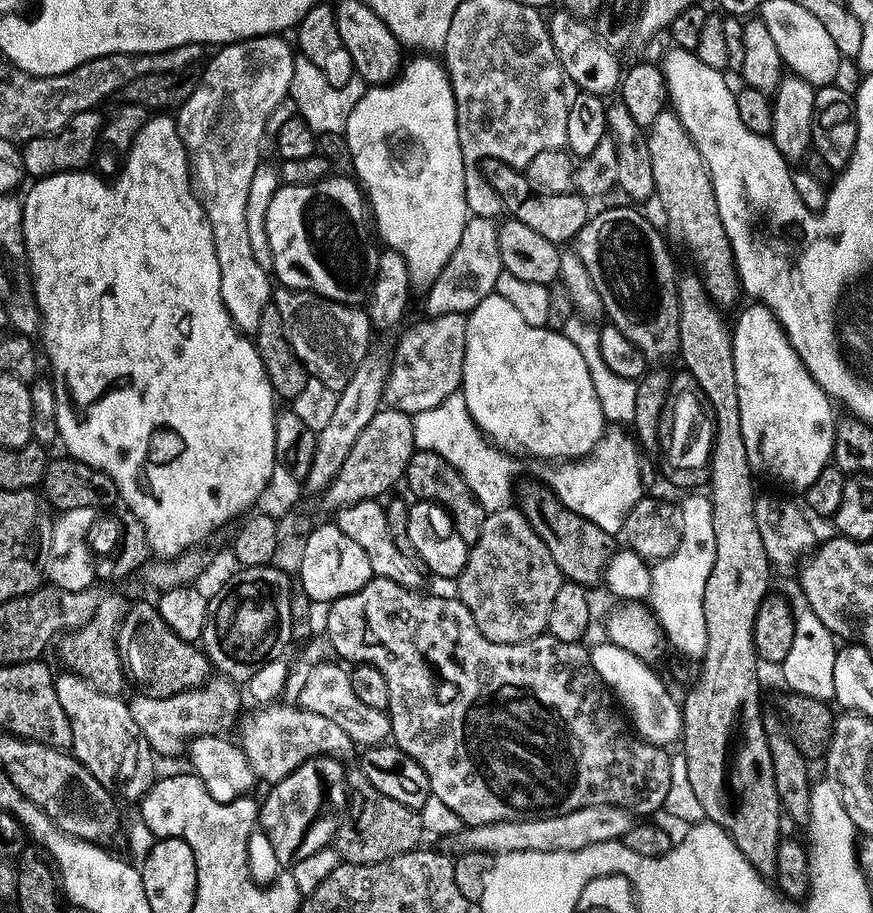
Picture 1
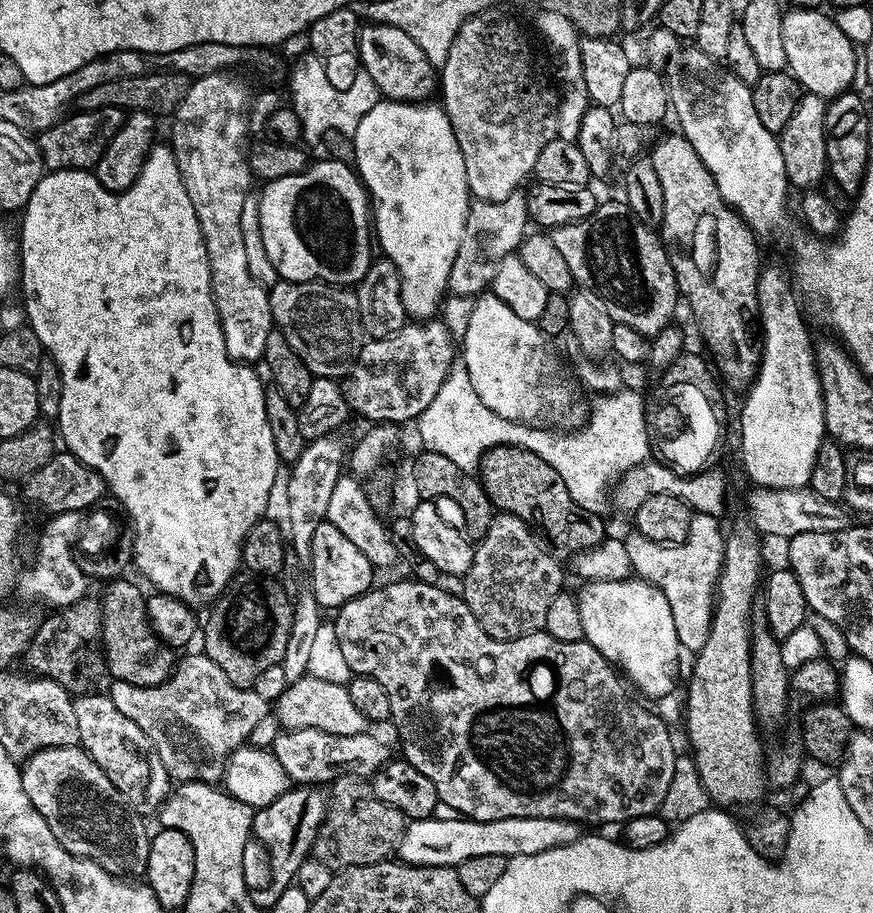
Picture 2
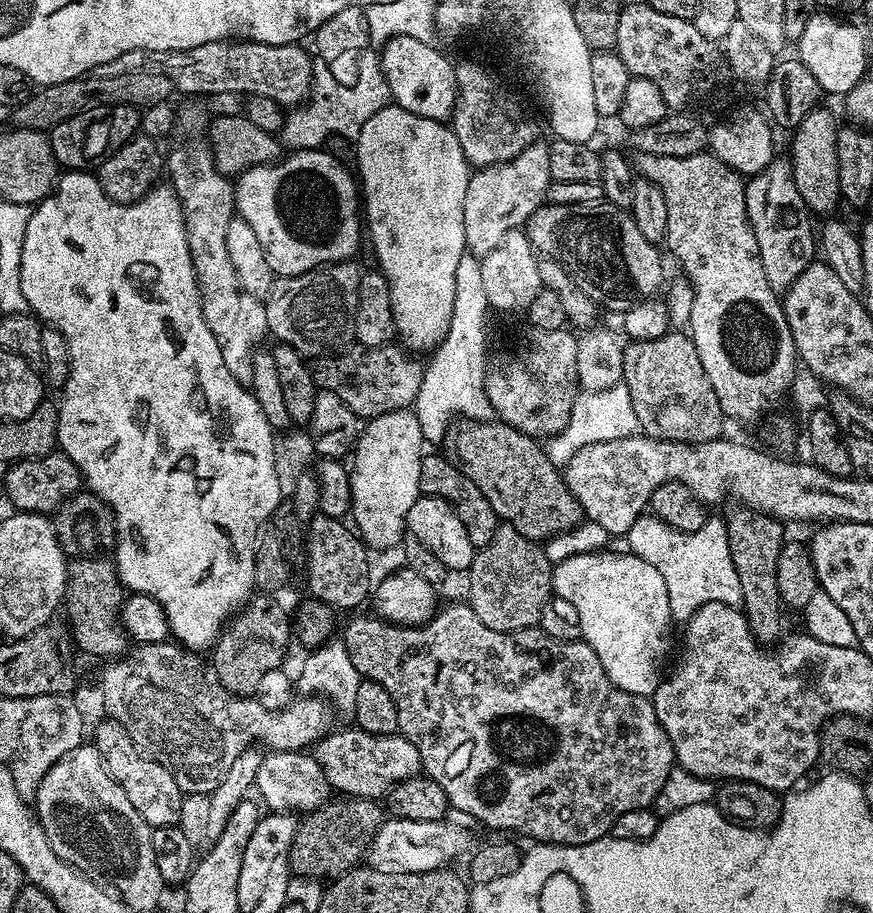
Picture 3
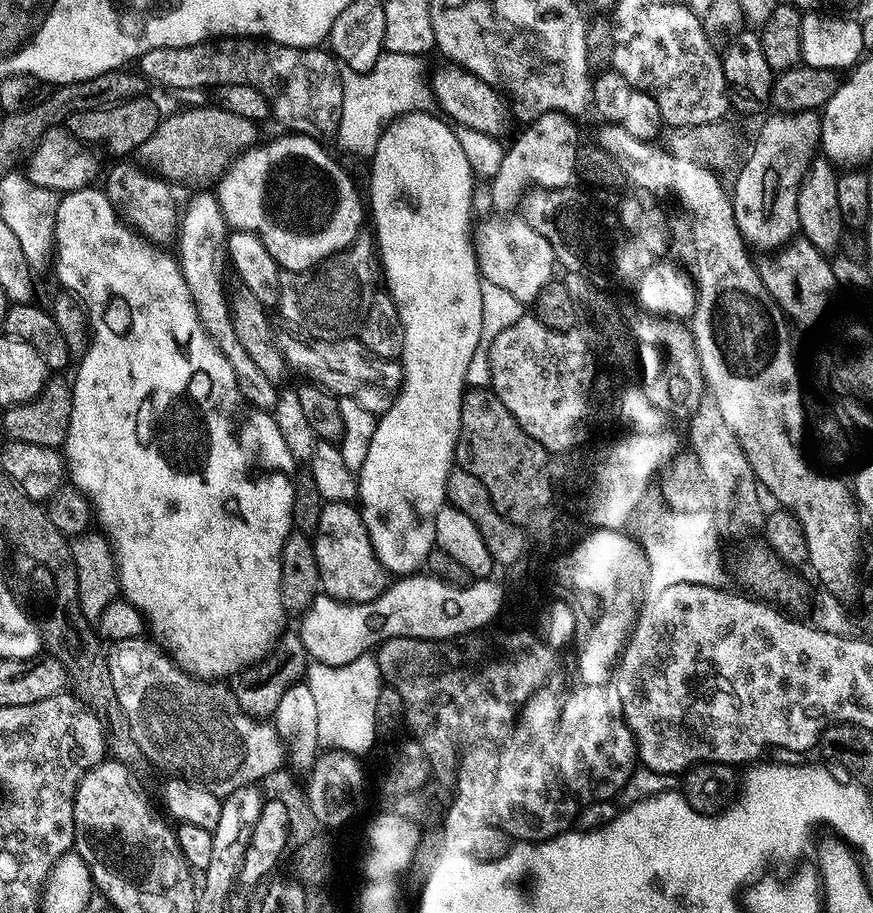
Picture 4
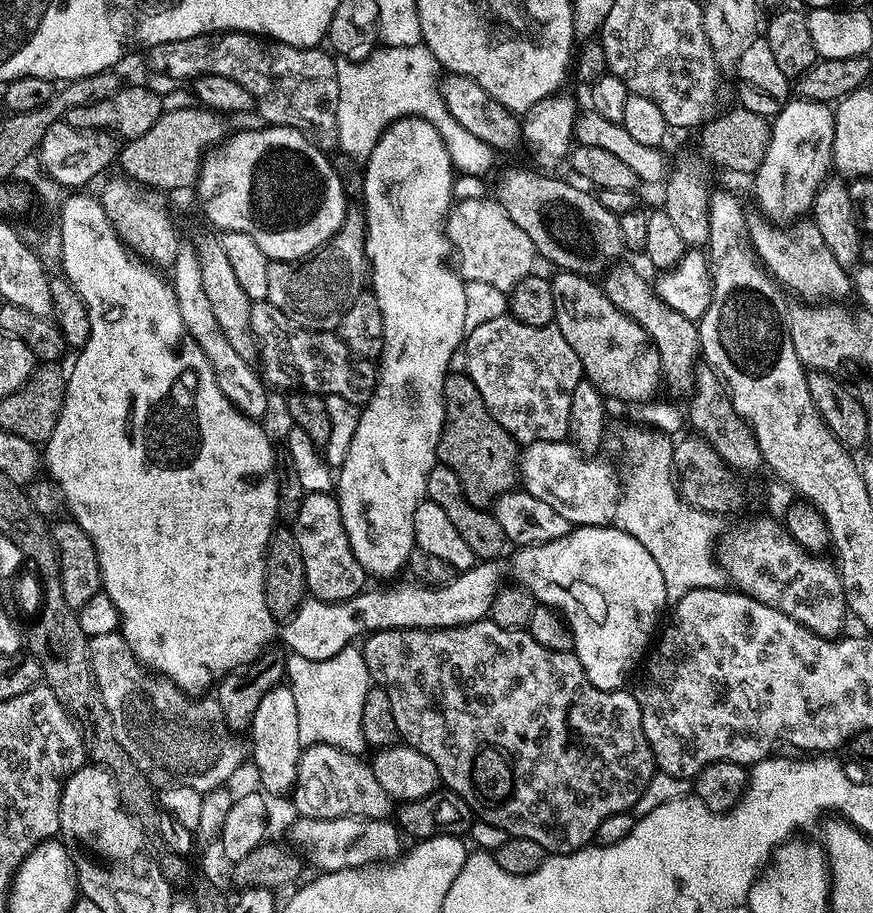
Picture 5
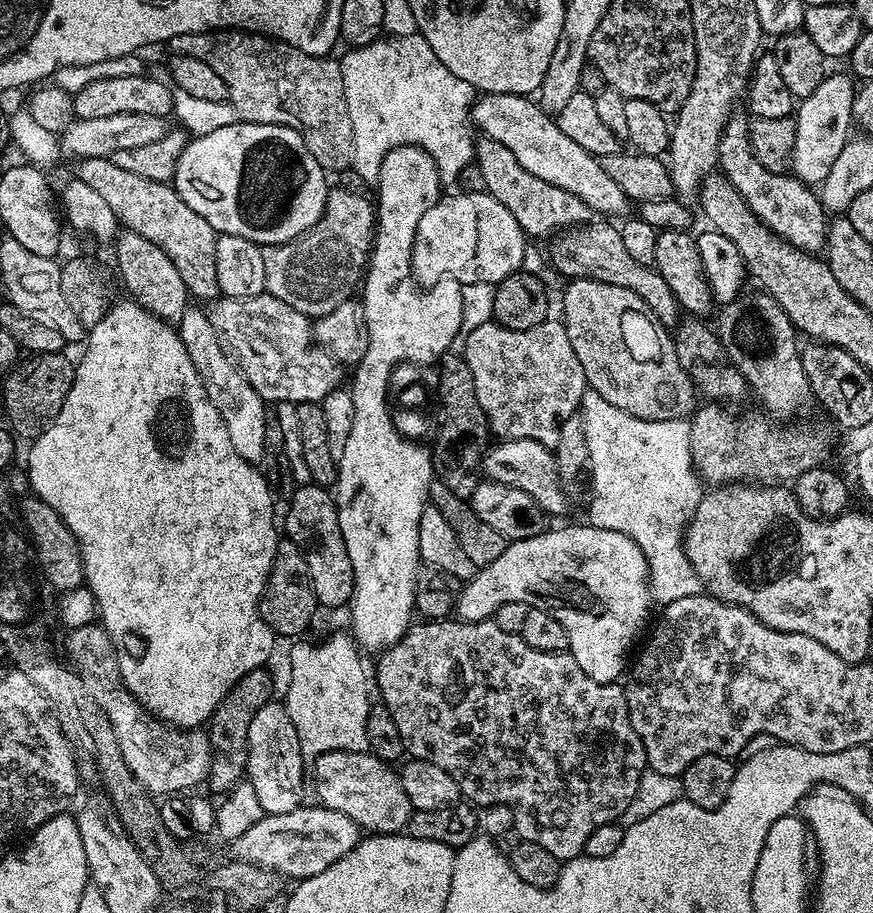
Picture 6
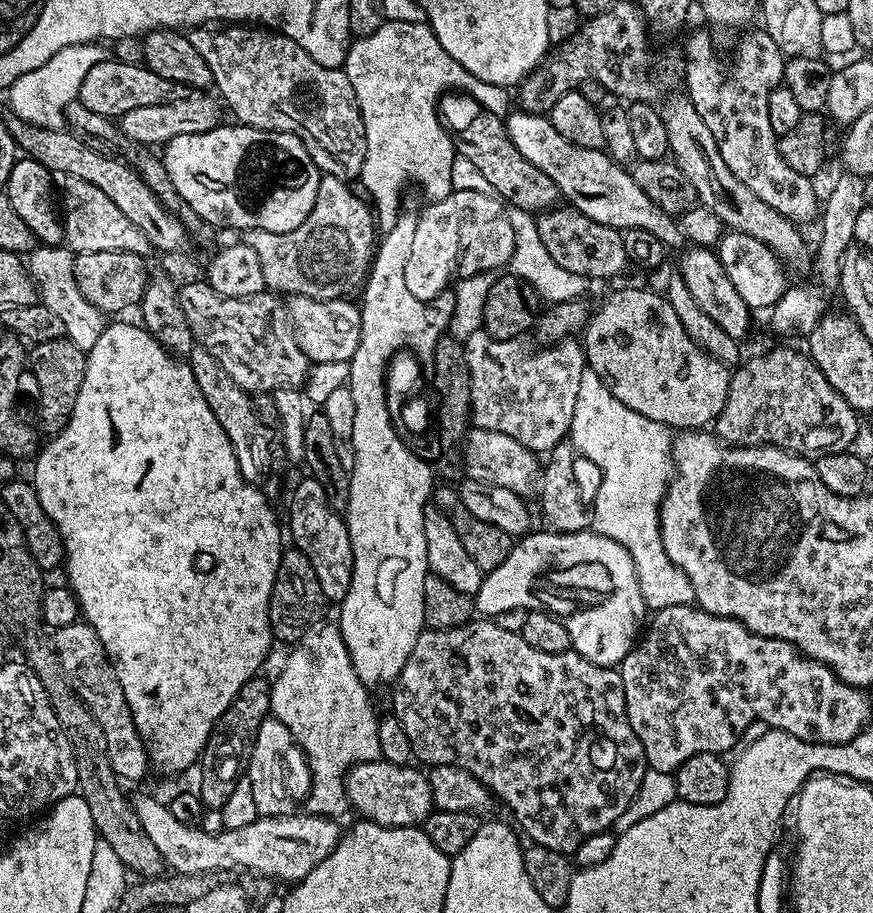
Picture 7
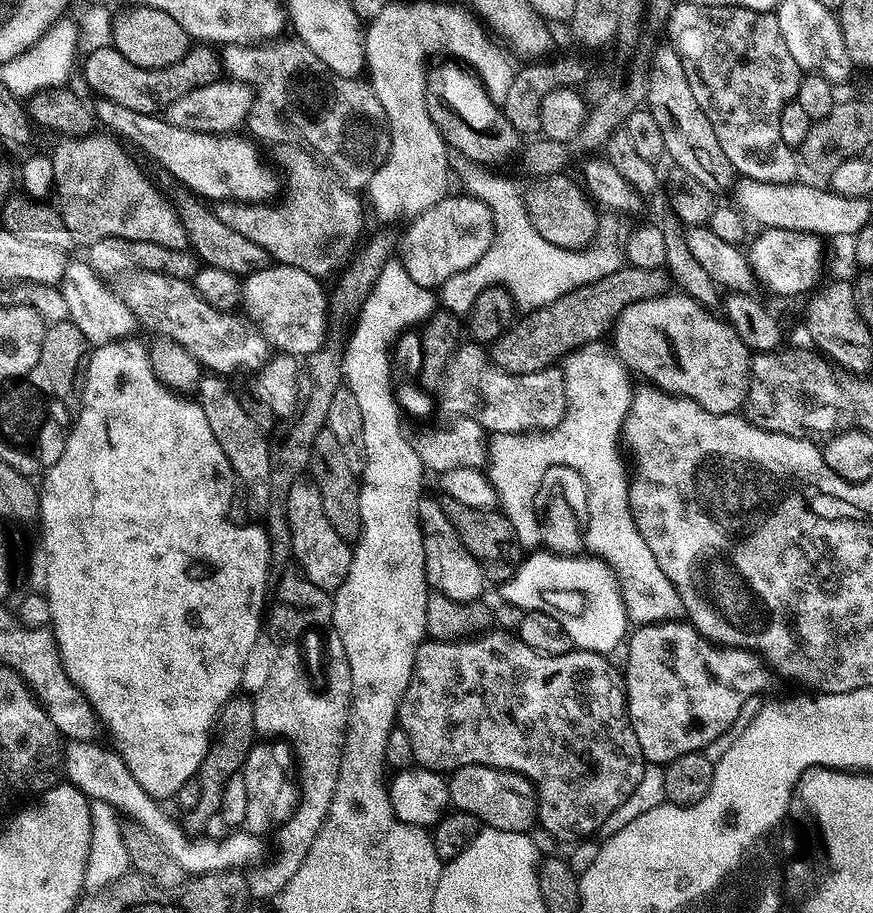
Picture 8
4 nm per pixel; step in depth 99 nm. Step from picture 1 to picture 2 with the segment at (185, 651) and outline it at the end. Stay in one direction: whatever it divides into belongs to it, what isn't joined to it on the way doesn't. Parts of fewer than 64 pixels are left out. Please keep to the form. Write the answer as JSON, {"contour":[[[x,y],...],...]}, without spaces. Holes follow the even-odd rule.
{"contour":[[[127,578],[114,579],[107,585],[108,588],[102,595],[102,634],[101,641],[104,646],[104,663],[107,675],[113,676],[116,680],[121,680],[121,685],[142,686],[143,688],[153,688],[159,684],[165,684],[176,670],[178,663],[177,653],[168,644],[165,644],[156,631],[152,629],[152,624],[148,621],[148,602],[146,592],[143,592],[138,585]]]}

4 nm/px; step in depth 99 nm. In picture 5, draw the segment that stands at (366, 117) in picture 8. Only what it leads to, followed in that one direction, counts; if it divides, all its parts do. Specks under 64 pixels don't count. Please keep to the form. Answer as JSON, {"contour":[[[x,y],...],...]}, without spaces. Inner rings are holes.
{"contour":[[[221,32],[210,36],[194,36],[192,38],[182,38],[178,42],[162,42],[158,46],[147,49],[149,66],[161,74],[168,74],[171,78],[179,82],[188,82],[197,76],[221,76],[222,78],[230,78],[234,82],[238,82],[238,86],[246,86],[246,90],[250,90],[250,94],[256,103],[255,109],[260,112],[262,118],[268,126],[277,128],[293,128],[302,133],[302,135],[311,142],[315,148],[321,152],[331,153],[331,148],[335,149],[340,142],[340,131],[338,130],[338,106],[340,105],[340,75],[336,73],[336,60],[333,59],[327,51],[320,52],[319,47],[315,48],[295,48],[289,44],[283,44],[280,40],[270,40],[263,36],[253,36],[250,32]]]}

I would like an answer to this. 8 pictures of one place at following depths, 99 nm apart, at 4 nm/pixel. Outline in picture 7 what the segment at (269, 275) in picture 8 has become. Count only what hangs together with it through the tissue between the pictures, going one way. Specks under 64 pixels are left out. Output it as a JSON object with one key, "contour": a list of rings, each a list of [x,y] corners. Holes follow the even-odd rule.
{"contour":[[[305,296],[287,297],[288,316],[292,319],[292,327],[296,329],[296,341],[313,365],[341,364],[351,361],[354,350],[358,350],[358,342],[362,338],[362,318],[360,308],[352,305],[348,298],[338,300],[315,300]]]}

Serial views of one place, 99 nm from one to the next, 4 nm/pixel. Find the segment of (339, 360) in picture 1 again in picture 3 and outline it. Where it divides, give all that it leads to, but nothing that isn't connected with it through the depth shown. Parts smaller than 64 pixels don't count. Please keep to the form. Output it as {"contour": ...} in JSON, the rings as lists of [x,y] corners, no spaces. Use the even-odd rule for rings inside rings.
{"contour":[[[341,262],[339,264],[325,264],[322,268],[315,268],[297,276],[277,276],[270,286],[270,294],[264,301],[268,331],[282,344],[294,346],[294,350],[301,352],[305,358],[323,358],[339,354],[353,347],[356,338],[354,318],[358,310],[358,286],[362,268],[356,262]]]}

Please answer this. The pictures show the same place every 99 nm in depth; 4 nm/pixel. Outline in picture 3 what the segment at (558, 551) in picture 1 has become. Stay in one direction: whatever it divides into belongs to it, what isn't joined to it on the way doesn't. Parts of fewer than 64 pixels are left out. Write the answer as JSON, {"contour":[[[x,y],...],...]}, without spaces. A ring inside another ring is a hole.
{"contour":[[[503,420],[468,422],[456,434],[455,463],[460,471],[486,494],[497,517],[526,538],[543,542],[554,534],[574,530],[586,517],[578,498],[571,493],[564,473],[545,452],[535,436],[527,436]]]}

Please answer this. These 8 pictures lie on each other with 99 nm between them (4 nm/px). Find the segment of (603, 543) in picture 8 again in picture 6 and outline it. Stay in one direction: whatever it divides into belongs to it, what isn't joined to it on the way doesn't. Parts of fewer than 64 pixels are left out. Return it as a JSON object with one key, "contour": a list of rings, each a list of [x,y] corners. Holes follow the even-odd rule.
{"contour":[[[588,390],[580,399],[578,414],[583,418],[592,470],[592,502],[587,521],[593,528],[614,530],[626,534],[637,545],[647,560],[649,587],[653,599],[661,605],[679,598],[698,596],[703,584],[698,578],[684,548],[684,534],[702,495],[702,480],[693,467],[690,440],[691,426],[682,420],[643,420],[634,414],[624,414],[618,406],[610,406],[602,394]]]}

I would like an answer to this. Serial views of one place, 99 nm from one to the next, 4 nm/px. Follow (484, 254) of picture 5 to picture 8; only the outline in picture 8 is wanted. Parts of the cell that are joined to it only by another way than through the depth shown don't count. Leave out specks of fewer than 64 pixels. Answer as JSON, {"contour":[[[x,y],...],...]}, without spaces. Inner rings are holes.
{"contour":[[[471,194],[463,195],[445,195],[443,200],[437,200],[433,208],[423,212],[421,216],[415,217],[407,225],[407,228],[409,228],[408,233],[404,236],[402,259],[404,268],[410,274],[410,278],[414,278],[414,282],[418,282],[418,286],[433,290],[439,289],[440,285],[447,282],[451,276],[456,276],[462,270],[474,266],[474,262],[478,262],[478,258],[482,258],[482,254],[486,254],[486,250],[490,250],[492,239],[496,236],[492,211],[482,201],[477,200],[475,196]]]}

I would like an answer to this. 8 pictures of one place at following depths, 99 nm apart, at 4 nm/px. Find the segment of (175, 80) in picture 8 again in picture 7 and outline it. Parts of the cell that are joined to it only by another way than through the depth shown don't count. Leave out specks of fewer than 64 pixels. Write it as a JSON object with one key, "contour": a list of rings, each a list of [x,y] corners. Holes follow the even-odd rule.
{"contour":[[[113,58],[99,62],[87,71],[82,81],[79,100],[86,110],[94,110],[94,114],[102,114],[109,118],[119,118],[126,110],[138,110],[138,106],[158,106],[166,102],[179,100],[182,95],[181,85],[173,80],[158,78],[143,63],[127,64],[124,60]]]}

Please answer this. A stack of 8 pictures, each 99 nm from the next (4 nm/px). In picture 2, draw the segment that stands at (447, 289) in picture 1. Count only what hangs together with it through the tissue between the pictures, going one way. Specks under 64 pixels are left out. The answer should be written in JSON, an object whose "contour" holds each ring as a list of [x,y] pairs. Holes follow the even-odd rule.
{"contour":[[[513,194],[500,202],[476,200],[468,209],[466,230],[462,230],[462,246],[458,246],[454,266],[450,266],[448,292],[453,296],[475,298],[485,291],[491,285],[502,258],[519,249],[529,224],[528,202],[523,195]]]}

